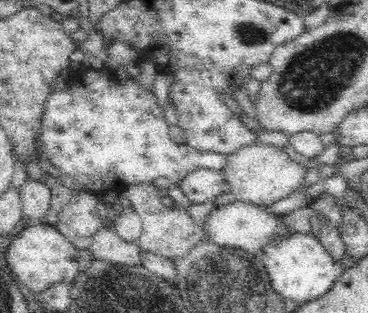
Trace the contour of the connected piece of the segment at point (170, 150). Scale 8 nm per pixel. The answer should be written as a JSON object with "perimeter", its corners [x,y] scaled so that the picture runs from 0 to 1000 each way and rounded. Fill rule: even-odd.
{"perimeter":[[[285,214],[226,217],[212,230],[198,227],[185,265],[185,284],[141,288],[125,313],[109,422],[128,514],[160,540],[163,556],[152,572],[201,620],[226,607],[255,617],[332,610],[342,594],[413,581],[427,565],[454,565],[467,591],[484,594],[519,546],[543,537],[603,546],[614,498],[587,486],[543,486],[500,454],[484,460],[465,450],[459,399],[424,304],[416,288],[391,284],[370,252],[321,252]]]}

